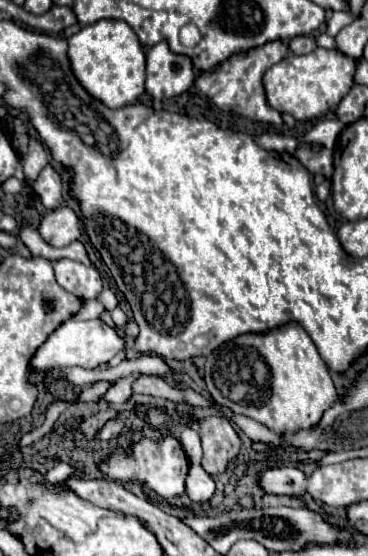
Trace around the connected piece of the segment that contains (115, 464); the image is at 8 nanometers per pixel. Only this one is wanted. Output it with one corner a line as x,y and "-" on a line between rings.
163,435
159,441
153,441
149,437
141,437
137,443
133,443
129,449
115,449
109,455
103,455
97,463
99,471
111,477
113,481
121,483
141,483
161,495
163,499
173,499
185,495
185,479
189,473
189,457
181,447
181,441
173,435

